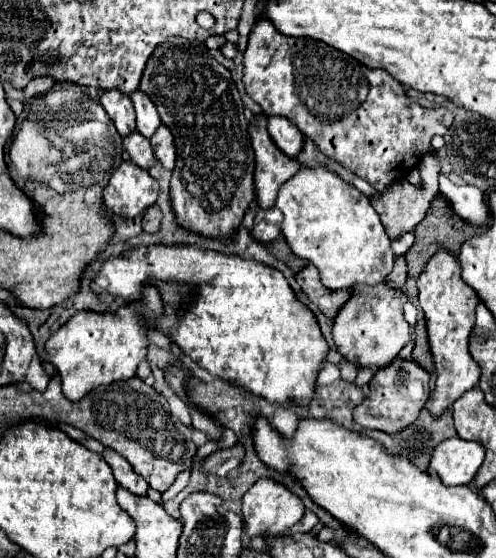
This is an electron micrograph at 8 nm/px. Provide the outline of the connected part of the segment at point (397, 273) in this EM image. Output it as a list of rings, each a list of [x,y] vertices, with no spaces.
[[[397,257],[395,267],[393,267],[391,275],[387,277],[387,285],[395,287],[397,291],[405,291],[405,281],[407,281],[407,265],[405,265],[405,259]]]

